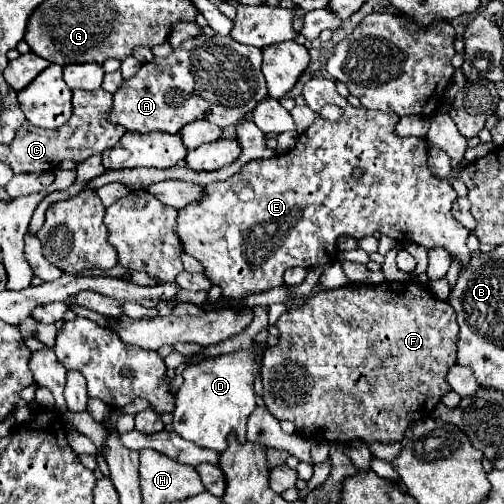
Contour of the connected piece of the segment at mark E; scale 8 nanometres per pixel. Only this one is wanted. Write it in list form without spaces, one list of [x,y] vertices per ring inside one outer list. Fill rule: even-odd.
[[[331,79],[307,81],[303,97],[311,109],[321,109],[327,103],[341,107],[341,119],[329,121],[315,117],[311,127],[299,135],[297,145],[291,151],[285,155],[273,155],[271,159],[249,161],[227,181],[207,185],[201,201],[179,211],[177,223],[183,249],[203,265],[207,279],[221,289],[221,301],[227,303],[227,309],[243,311],[245,307],[241,301],[249,295],[283,285],[283,273],[291,267],[311,269],[337,261],[335,243],[341,235],[361,239],[381,233],[397,241],[423,245],[427,251],[441,247],[451,259],[461,263],[463,271],[471,261],[471,251],[467,249],[467,237],[471,231],[451,215],[453,201],[457,199],[451,183],[433,177],[427,167],[427,141],[419,137],[397,137],[395,125],[399,115],[351,107],[347,99],[335,91]],[[355,167],[365,171],[361,179],[351,177]]]

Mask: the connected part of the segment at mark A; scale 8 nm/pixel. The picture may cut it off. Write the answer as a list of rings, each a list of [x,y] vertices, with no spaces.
[[[201,33],[201,35],[195,35],[195,37],[187,39],[187,41],[183,41],[179,47],[173,49],[171,55],[167,55],[167,57],[155,57],[153,61],[143,63],[143,67],[141,67],[131,79],[125,79],[123,85],[119,87],[119,91],[113,93],[113,109],[107,113],[107,121],[115,123],[115,125],[121,125],[121,127],[123,127],[125,131],[129,131],[129,133],[153,133],[153,131],[179,133],[187,123],[193,123],[193,121],[199,121],[199,119],[209,121],[209,123],[215,123],[215,125],[219,125],[219,127],[229,127],[229,125],[237,125],[237,123],[239,123],[245,115],[249,115],[249,113],[255,109],[255,105],[257,105],[261,99],[265,99],[265,97],[267,97],[267,87],[265,87],[265,77],[263,77],[263,73],[261,73],[261,51],[259,51],[257,47],[247,47],[247,45],[243,45],[243,43],[237,43],[235,39],[231,39],[231,35],[219,35],[219,33],[215,33],[215,35],[205,35],[205,33]]]

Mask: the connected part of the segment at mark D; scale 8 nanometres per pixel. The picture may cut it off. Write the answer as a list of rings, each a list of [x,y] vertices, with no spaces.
[[[255,349],[221,355],[193,363],[183,371],[183,385],[177,391],[177,403],[173,411],[173,429],[187,441],[203,449],[223,453],[227,449],[229,433],[235,433],[239,441],[245,441],[245,423],[255,409],[253,379],[259,365],[255,363]]]

